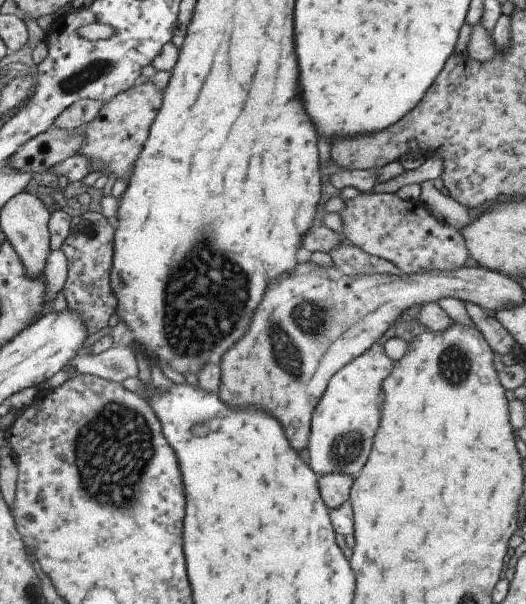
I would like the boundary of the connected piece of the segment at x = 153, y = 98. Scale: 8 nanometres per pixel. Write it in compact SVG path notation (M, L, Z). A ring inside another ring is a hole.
M149 79L144 83L136 83L106 101L98 115L80 127L85 135L85 144L76 154L84 154L91 161L91 172L99 172L104 167L100 174L106 177L110 172L118 177L131 174L134 160L142 149L148 128L158 113L162 94L162 90Z

